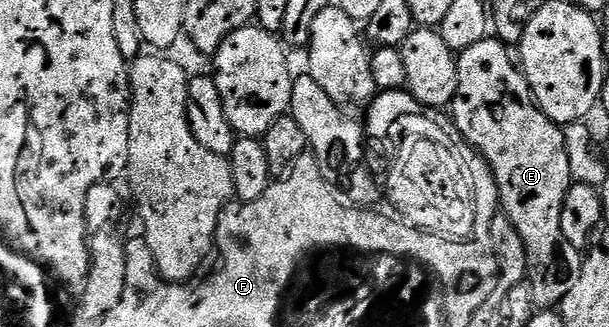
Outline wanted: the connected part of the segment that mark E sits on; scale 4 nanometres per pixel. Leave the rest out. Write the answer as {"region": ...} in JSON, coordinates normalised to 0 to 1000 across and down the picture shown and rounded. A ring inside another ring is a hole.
{"region":[[[796,113],[783,135],[764,144],[754,159],[752,272],[739,318],[739,352],[747,398],[755,398],[754,422],[770,453],[780,456],[808,511],[810,535],[821,581],[821,624],[826,654],[841,667],[854,731],[860,740],[860,768],[867,777],[864,865],[870,881],[870,911],[882,942],[913,945],[936,896],[939,865],[929,844],[920,841],[913,807],[913,777],[920,743],[928,740],[923,700],[923,639],[929,590],[943,557],[936,523],[936,486],[931,480],[929,431],[921,379],[911,376],[880,315],[867,239],[851,202],[842,159],[814,113]]]}

